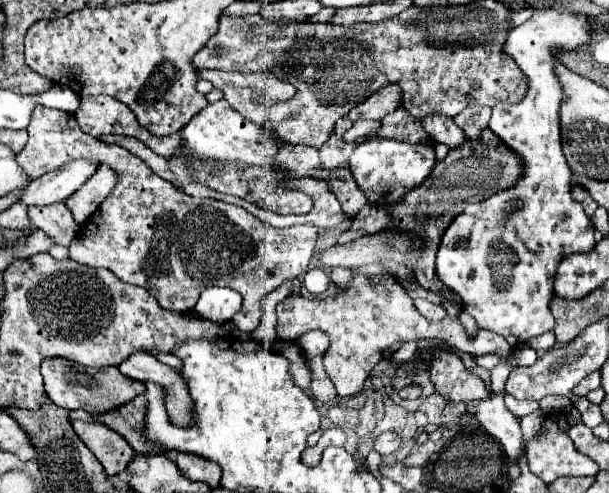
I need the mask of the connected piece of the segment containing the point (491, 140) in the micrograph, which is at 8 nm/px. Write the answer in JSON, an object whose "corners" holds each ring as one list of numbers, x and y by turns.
{"corners":[[483,129,477,143,475,139,467,139,461,147,449,151,449,155,435,165,435,171,427,177,427,183,407,193,403,201,393,207,389,229,411,231,413,235,423,235,425,239,423,255,419,255,419,267,415,267,415,279,421,287,435,293,447,291,435,273,435,255,447,225,463,211,463,203,479,203,481,199,491,197,495,191,513,187,521,171,523,169,515,161,515,155,499,141,499,137,495,137,489,129]]}

